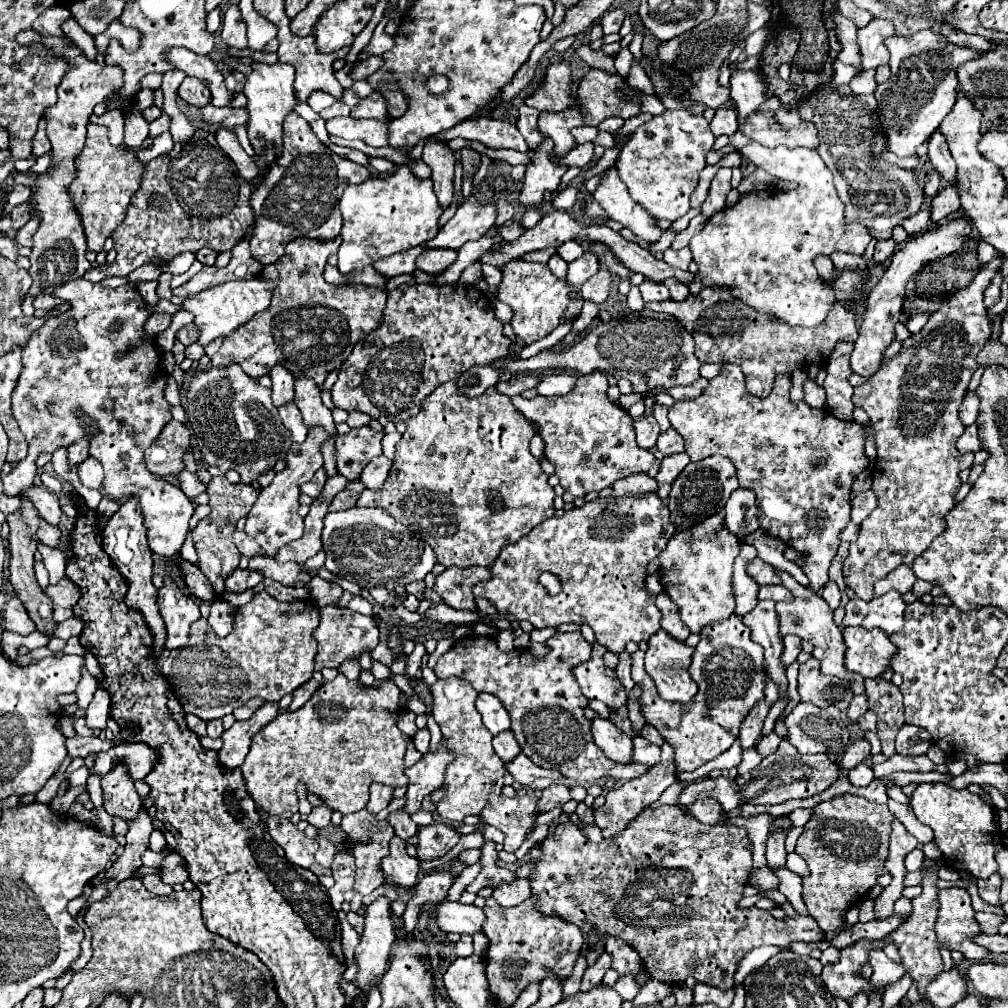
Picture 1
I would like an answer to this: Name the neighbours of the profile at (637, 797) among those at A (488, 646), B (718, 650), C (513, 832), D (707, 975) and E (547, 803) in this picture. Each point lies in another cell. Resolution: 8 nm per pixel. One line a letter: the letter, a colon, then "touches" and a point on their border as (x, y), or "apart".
A: touches (635, 777)
B: touches (674, 754)
C: apart
D: touches (627, 826)
E: apart

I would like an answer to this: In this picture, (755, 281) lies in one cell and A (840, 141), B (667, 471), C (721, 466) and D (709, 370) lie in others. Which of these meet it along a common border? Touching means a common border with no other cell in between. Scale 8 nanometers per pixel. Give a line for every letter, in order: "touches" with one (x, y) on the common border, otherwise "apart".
A: touches (839, 197)
B: apart
C: apart
D: apart

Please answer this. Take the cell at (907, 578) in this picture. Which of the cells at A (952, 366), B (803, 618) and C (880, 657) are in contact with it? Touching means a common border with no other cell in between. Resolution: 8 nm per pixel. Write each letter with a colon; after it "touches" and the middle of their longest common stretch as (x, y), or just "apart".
A: touches (887, 574)
B: apart
C: apart

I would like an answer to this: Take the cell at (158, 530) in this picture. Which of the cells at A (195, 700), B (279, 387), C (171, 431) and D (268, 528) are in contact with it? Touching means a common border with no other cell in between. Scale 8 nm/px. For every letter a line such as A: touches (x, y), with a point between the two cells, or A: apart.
A: apart
B: apart
C: touches (149, 446)
D: apart

